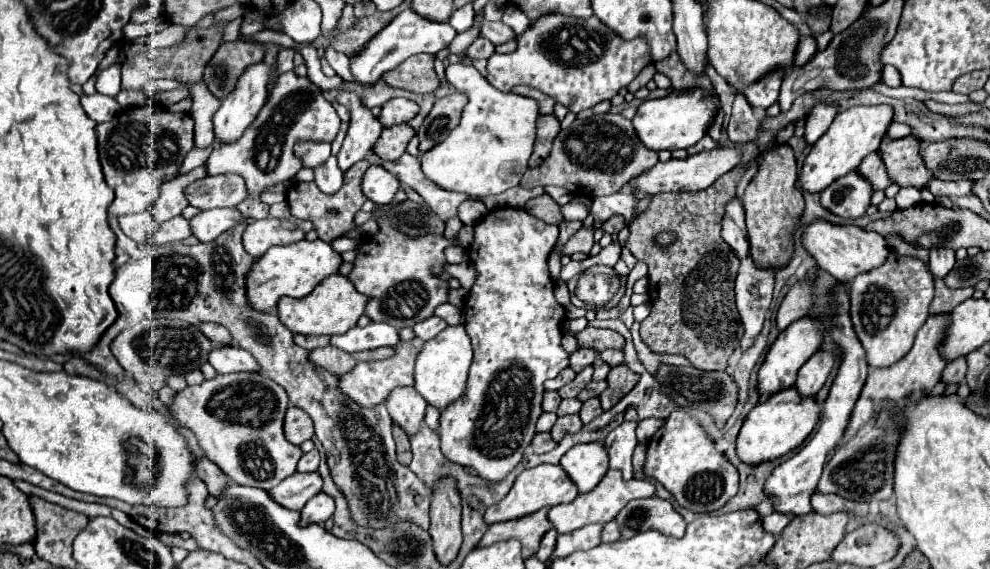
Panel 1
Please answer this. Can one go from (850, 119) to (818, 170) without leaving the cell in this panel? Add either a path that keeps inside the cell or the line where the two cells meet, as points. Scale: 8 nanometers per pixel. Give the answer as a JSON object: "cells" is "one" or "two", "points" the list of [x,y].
{"cells":"one","points":[[821,167]]}

